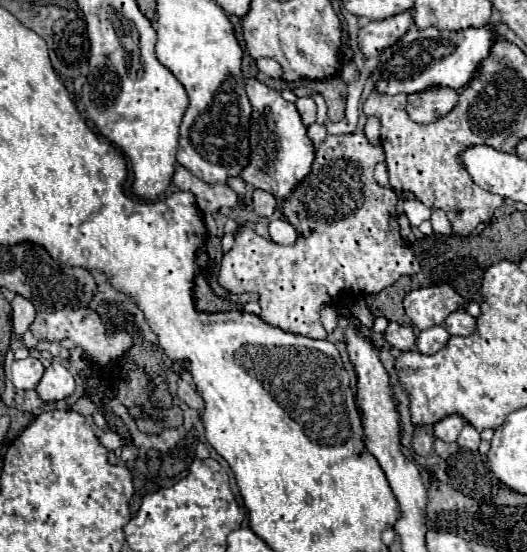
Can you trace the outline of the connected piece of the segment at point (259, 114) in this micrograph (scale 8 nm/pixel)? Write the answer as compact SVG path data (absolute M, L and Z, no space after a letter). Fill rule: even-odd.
M247 80L247 96L253 106L251 126L249 126L249 164L241 170L241 178L255 190L265 190L277 198L281 206L289 194L309 176L315 158L315 144L309 142L307 126L301 122L301 116L295 104L285 102L283 96L259 80Z

